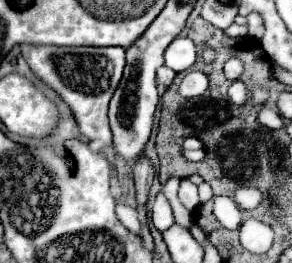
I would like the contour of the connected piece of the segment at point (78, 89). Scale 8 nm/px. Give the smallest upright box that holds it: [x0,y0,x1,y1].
[22,44,124,144]

